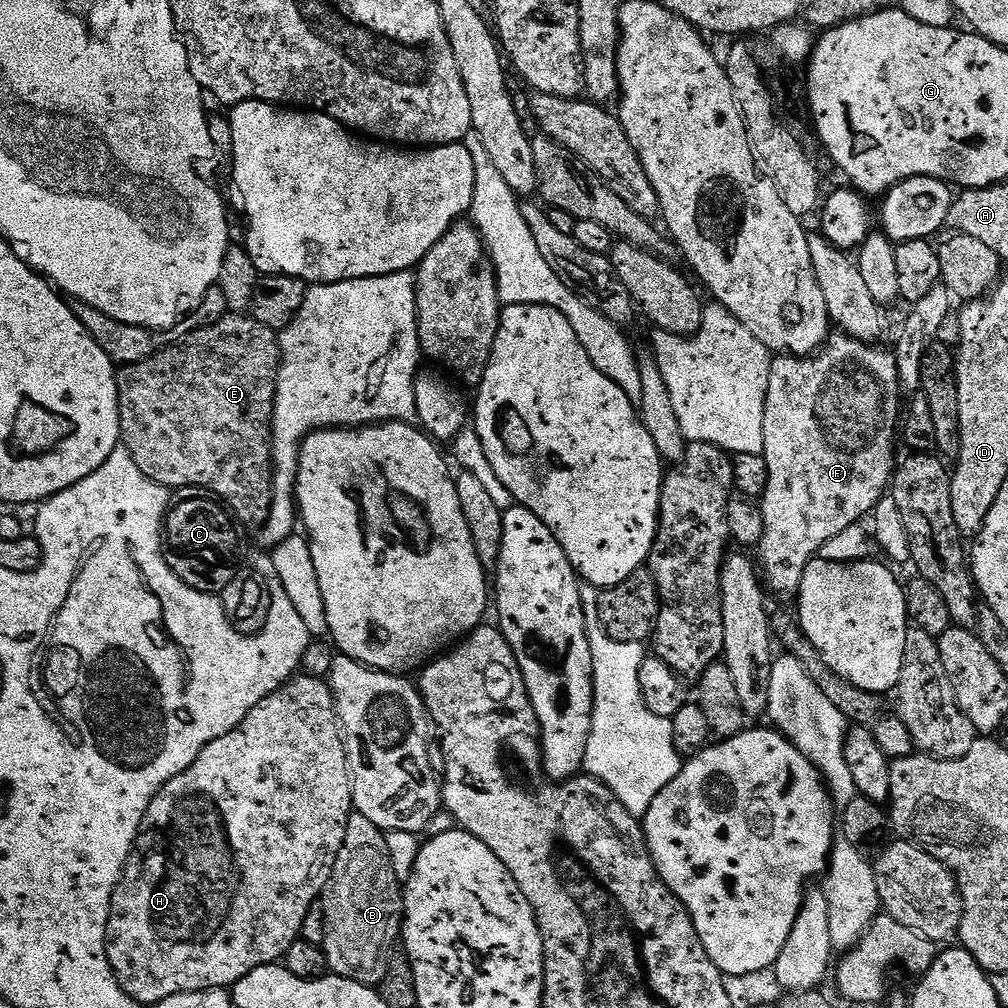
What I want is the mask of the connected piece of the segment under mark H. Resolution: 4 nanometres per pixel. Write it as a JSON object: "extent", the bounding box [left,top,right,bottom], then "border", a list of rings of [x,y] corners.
{"extent":[108,674,353,1006],"border":[[[307,674],[293,675],[288,683],[283,684],[278,691],[264,696],[262,702],[258,702],[254,706],[254,710],[250,710],[250,714],[246,714],[246,718],[242,718],[239,726],[234,730],[230,730],[230,734],[226,734],[222,738],[214,738],[214,742],[210,742],[210,746],[206,746],[202,750],[202,754],[198,754],[198,758],[194,758],[192,765],[182,774],[170,778],[170,782],[166,782],[166,786],[162,786],[162,790],[154,798],[154,802],[150,802],[150,806],[144,815],[140,832],[136,836],[136,847],[133,848],[131,856],[128,857],[127,864],[124,865],[124,874],[120,877],[118,886],[114,890],[112,905],[110,906],[110,918],[108,919],[108,961],[112,967],[112,973],[116,976],[118,986],[122,986],[122,990],[127,996],[137,1000],[141,1006],[155,1006],[158,1002],[162,1002],[162,998],[170,998],[173,994],[186,994],[194,990],[210,990],[211,988],[231,989],[233,984],[237,984],[239,980],[246,978],[246,974],[250,974],[250,970],[258,970],[258,966],[266,966],[267,964],[283,961],[286,950],[290,950],[290,946],[294,941],[301,939],[307,911],[310,910],[313,903],[319,901],[324,895],[324,887],[334,870],[338,854],[342,850],[342,842],[346,838],[346,826],[353,811],[352,775],[348,772],[348,751],[344,749],[344,738],[336,714],[336,700],[332,697],[331,683],[319,676],[309,676]]]}

